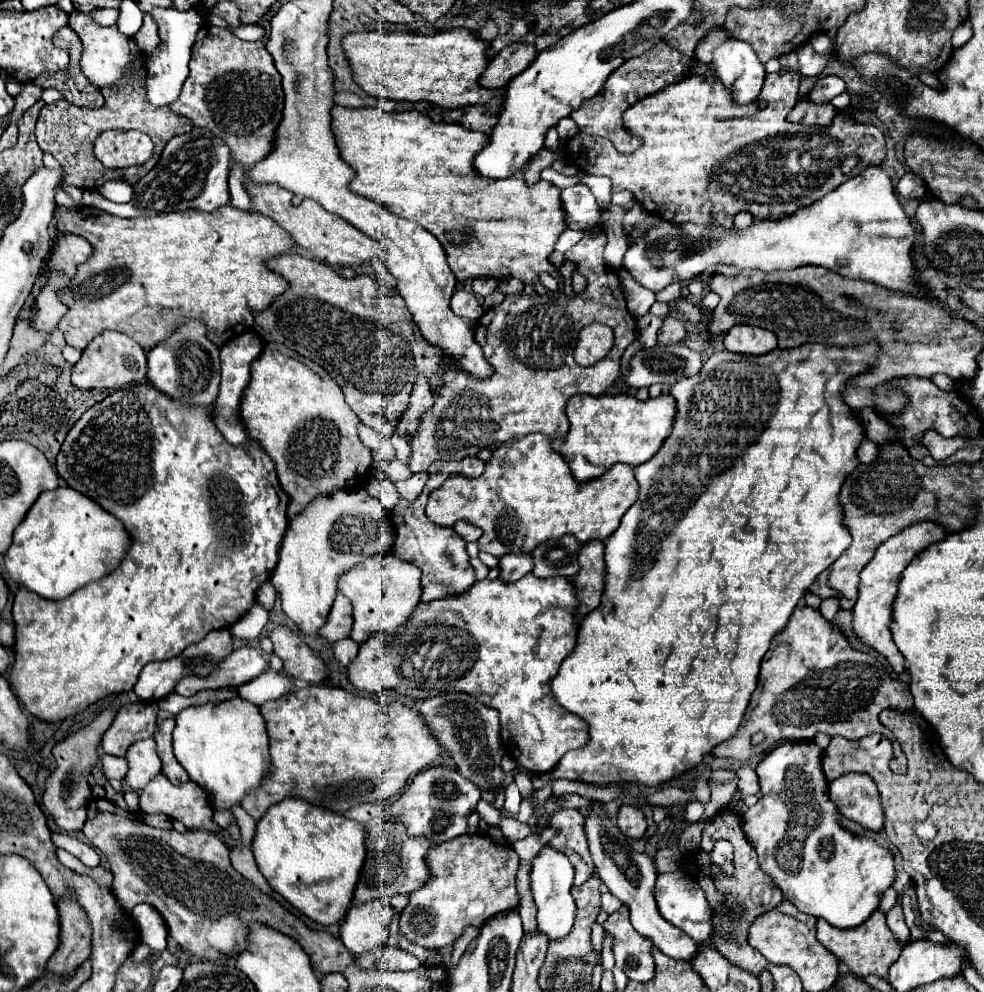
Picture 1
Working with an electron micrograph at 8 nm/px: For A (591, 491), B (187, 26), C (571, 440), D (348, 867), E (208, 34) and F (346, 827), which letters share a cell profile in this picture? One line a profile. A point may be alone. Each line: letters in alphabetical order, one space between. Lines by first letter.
A
B
C
D F
E

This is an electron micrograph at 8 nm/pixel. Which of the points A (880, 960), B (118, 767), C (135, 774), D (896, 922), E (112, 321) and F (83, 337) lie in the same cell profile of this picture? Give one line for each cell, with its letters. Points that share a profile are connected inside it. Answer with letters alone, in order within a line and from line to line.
A
B
C
D
E F

